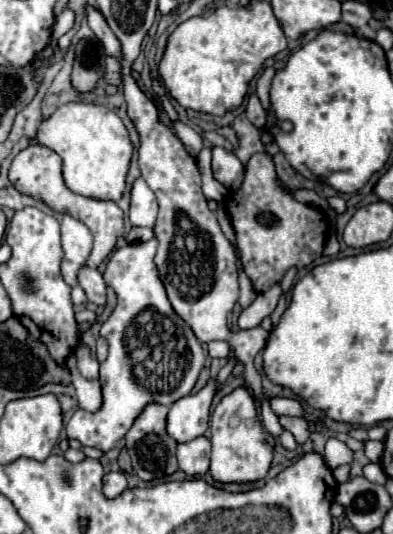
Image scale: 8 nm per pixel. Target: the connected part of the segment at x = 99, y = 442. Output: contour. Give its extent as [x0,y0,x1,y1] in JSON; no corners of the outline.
[66,238,204,452]

